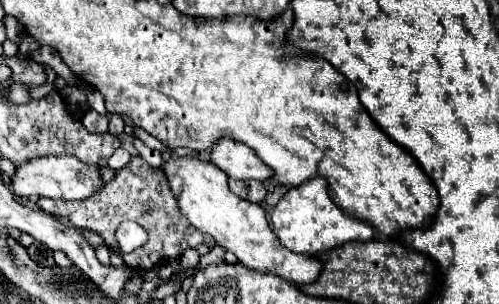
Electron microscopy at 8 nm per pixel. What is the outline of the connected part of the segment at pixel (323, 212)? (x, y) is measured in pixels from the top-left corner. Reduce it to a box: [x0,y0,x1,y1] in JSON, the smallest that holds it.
[272,178,374,256]

